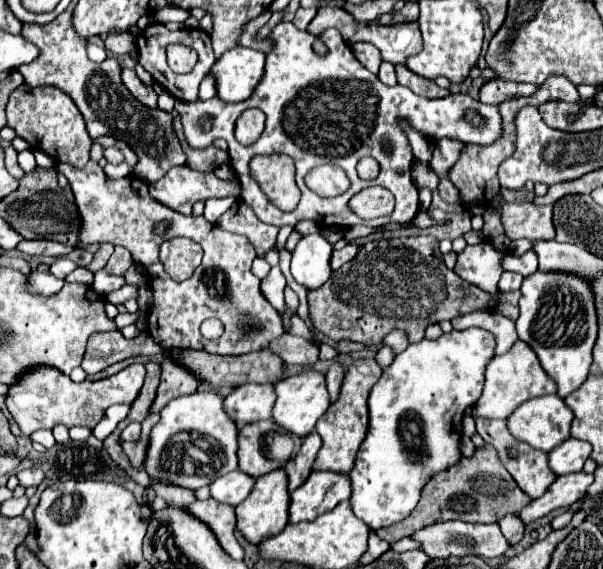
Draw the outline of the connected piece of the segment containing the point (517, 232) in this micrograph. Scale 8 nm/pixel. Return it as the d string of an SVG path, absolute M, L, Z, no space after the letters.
M499 203L493 205L501 213L505 235L509 239L529 239L529 241L549 241L555 237L555 227L551 221L553 207L537 207L531 203Z

